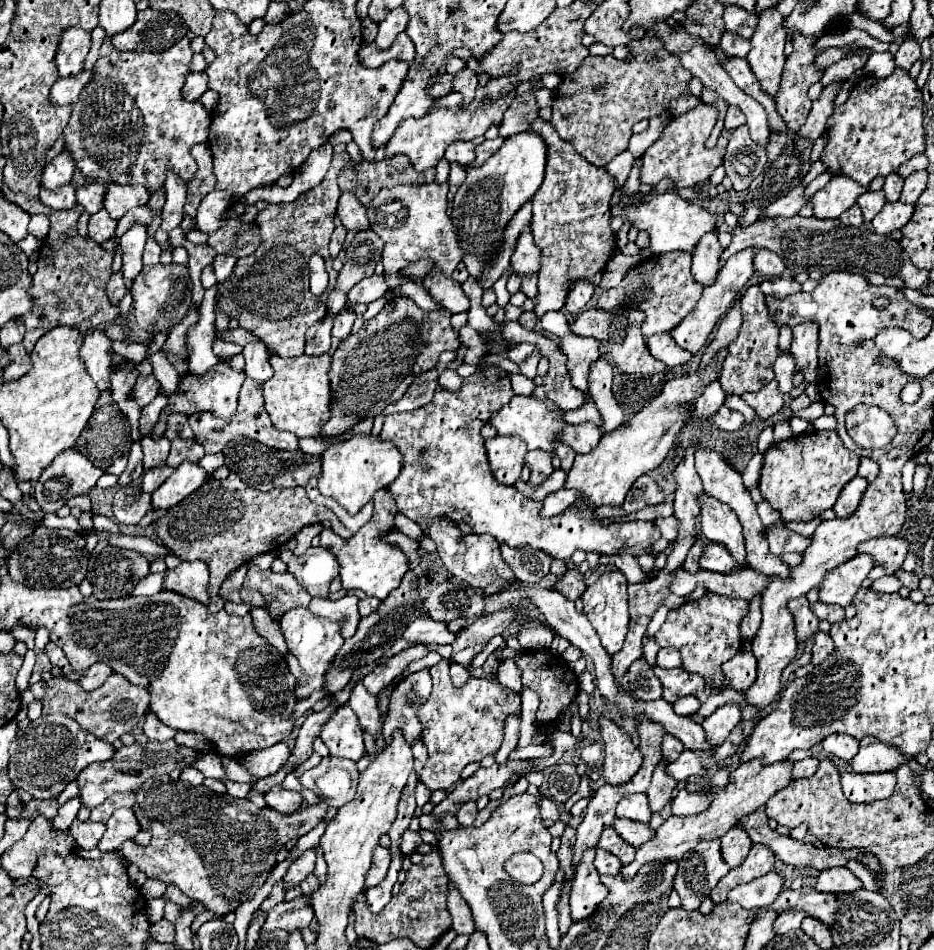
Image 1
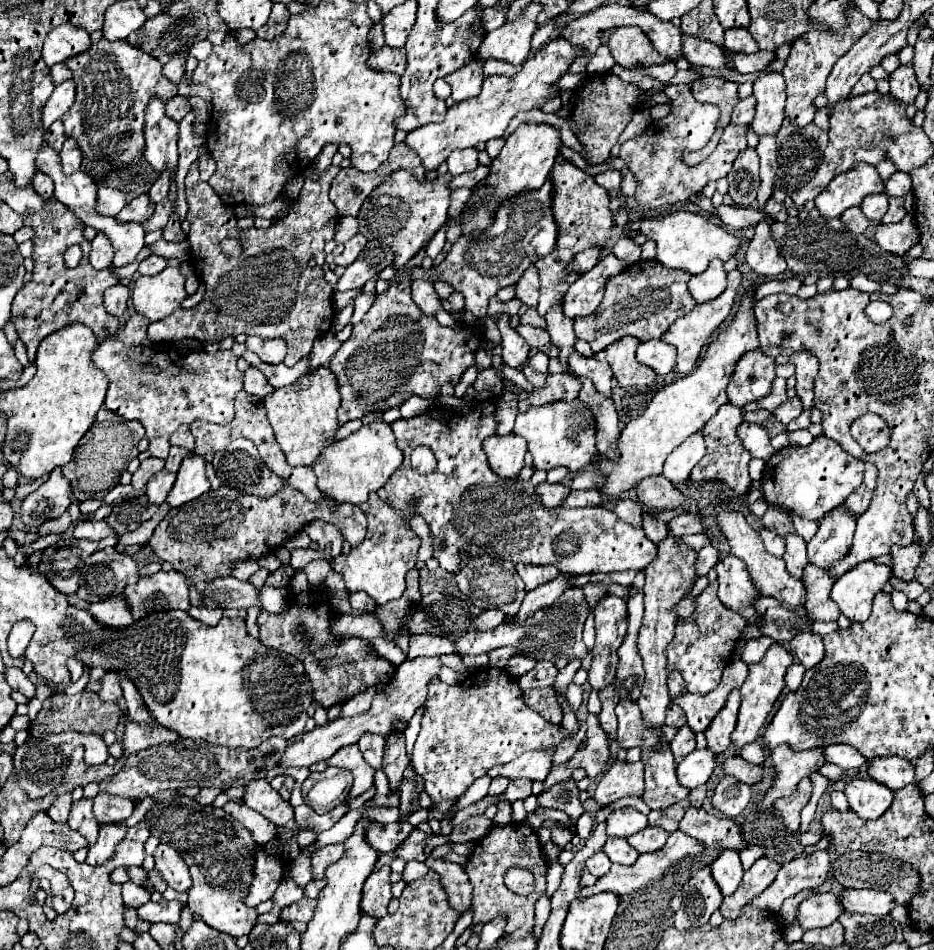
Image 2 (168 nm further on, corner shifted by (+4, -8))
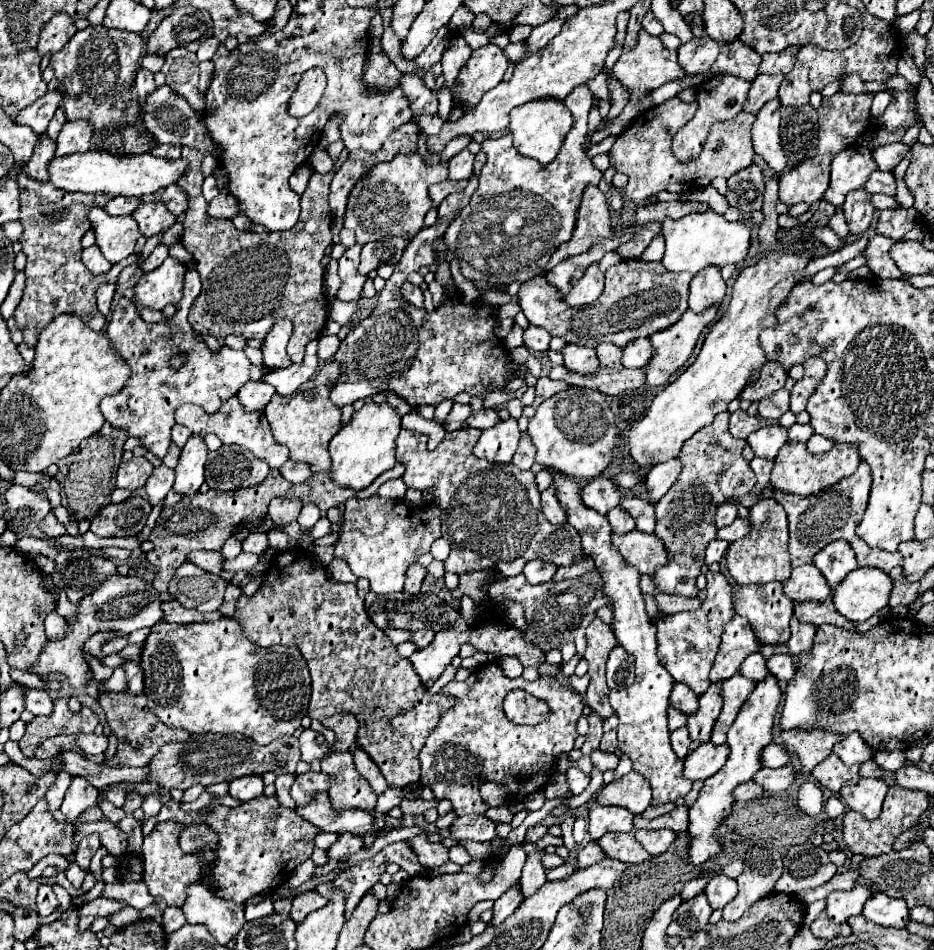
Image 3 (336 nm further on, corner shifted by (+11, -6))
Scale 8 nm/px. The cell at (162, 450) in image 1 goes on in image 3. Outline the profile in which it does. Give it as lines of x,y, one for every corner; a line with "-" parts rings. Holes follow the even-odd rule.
132,457
130,461
122,461
118,465
116,487
136,491
136,489
144,487
146,479
152,475
152,469
154,469
152,463
144,457

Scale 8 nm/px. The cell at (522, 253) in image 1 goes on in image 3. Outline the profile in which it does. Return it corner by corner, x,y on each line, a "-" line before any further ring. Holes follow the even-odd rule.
620,261
606,271
606,287
602,295
594,303
580,307
580,317
576,317
578,307
568,307
566,301
560,299
558,289
544,277
522,283
518,303
530,325
542,327
550,335
562,337
568,343
596,347
598,343
608,341
616,347
624,347
638,337
650,337
656,331
672,327
672,323
676,323
688,309
688,289
690,309
694,313
702,313
722,303
726,295
726,283
718,267
706,267
704,271
700,271
700,275
696,275
694,279
692,277
692,273
670,273
662,263
656,261

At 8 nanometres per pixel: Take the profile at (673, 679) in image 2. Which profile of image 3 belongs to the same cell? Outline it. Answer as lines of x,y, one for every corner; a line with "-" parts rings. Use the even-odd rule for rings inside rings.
674,683
670,703
686,715
692,715
698,711
698,695
688,685
682,685
682,683

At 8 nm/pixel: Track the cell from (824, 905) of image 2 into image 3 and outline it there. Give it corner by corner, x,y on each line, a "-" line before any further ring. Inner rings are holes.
856,885
850,891
834,891
828,895
826,915
830,915
830,919
834,923
844,923
850,917
860,915
864,909
864,903
872,895
874,895
874,891
870,889
870,885

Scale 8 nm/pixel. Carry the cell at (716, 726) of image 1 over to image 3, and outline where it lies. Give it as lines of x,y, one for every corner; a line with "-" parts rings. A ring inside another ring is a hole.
734,675
732,679
724,681
722,685
722,699
724,699
724,707
722,707
722,713
716,721
716,727
712,731
712,743
716,745
724,745
726,743
726,733
728,729
732,727
740,707
744,705
744,701
748,699
748,695
754,691
756,687
756,681
754,679
748,679
744,675

